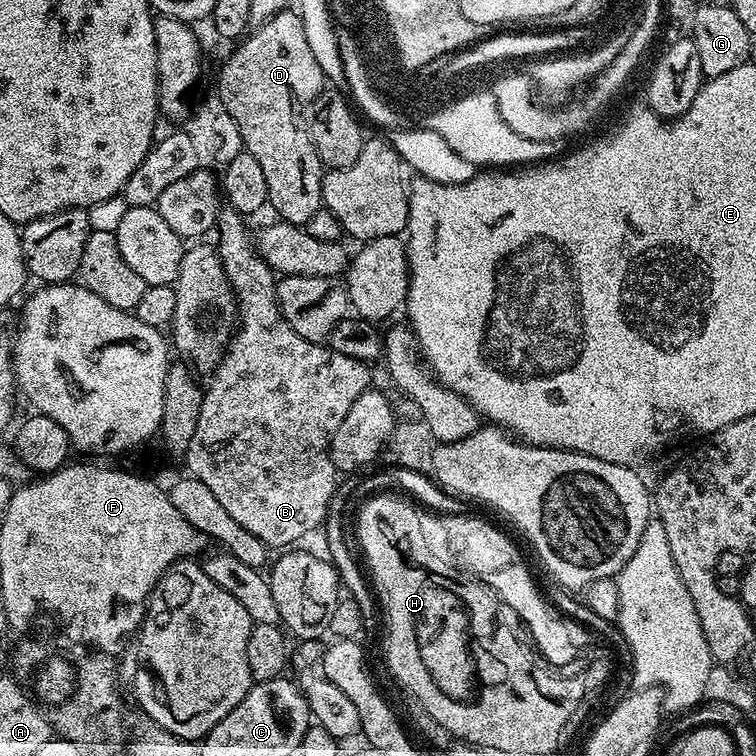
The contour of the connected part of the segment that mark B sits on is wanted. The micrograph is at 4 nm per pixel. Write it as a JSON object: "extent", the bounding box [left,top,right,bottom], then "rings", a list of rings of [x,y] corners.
{"extent":[182,206,373,550],"rings":[[[229,206],[221,207],[216,216],[214,247],[216,252],[219,253],[221,265],[224,267],[229,286],[231,286],[235,296],[238,327],[228,341],[227,349],[220,363],[211,373],[210,379],[212,381],[206,384],[204,388],[202,410],[198,414],[198,426],[194,426],[194,438],[190,438],[190,446],[182,460],[183,463],[188,463],[187,475],[191,479],[204,483],[209,488],[210,494],[214,494],[214,498],[218,498],[220,505],[226,509],[226,514],[230,514],[230,518],[234,518],[234,522],[238,522],[238,526],[250,530],[250,534],[254,534],[254,538],[258,538],[263,544],[267,544],[269,549],[284,550],[295,545],[292,543],[295,540],[302,539],[307,532],[314,531],[316,527],[319,529],[325,523],[331,498],[338,492],[338,489],[336,489],[338,470],[334,466],[330,451],[332,435],[334,430],[338,430],[342,418],[346,418],[350,406],[354,406],[357,398],[373,387],[372,372],[368,369],[371,367],[365,361],[355,360],[346,354],[338,354],[333,348],[324,344],[315,344],[306,338],[302,338],[302,334],[295,332],[290,326],[290,322],[284,320],[284,315],[280,309],[280,301],[276,298],[277,273],[273,272],[271,266],[258,255],[253,233],[248,233],[248,228],[244,225],[244,222],[246,222],[245,217],[238,210]]]}

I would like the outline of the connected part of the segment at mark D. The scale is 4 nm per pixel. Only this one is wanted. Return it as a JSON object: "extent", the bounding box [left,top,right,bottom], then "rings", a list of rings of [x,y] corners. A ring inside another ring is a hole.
{"extent":[218,10,326,225],"rings":[[[296,10],[274,13],[268,20],[253,27],[235,47],[237,48],[229,54],[228,61],[220,68],[218,91],[225,104],[225,110],[241,131],[243,151],[252,154],[262,166],[270,208],[280,215],[277,217],[283,223],[307,225],[308,220],[314,218],[316,212],[322,208],[322,165],[312,145],[305,106],[311,105],[312,99],[324,91],[326,81],[309,43],[306,42],[305,27],[302,26],[300,13]]]}

